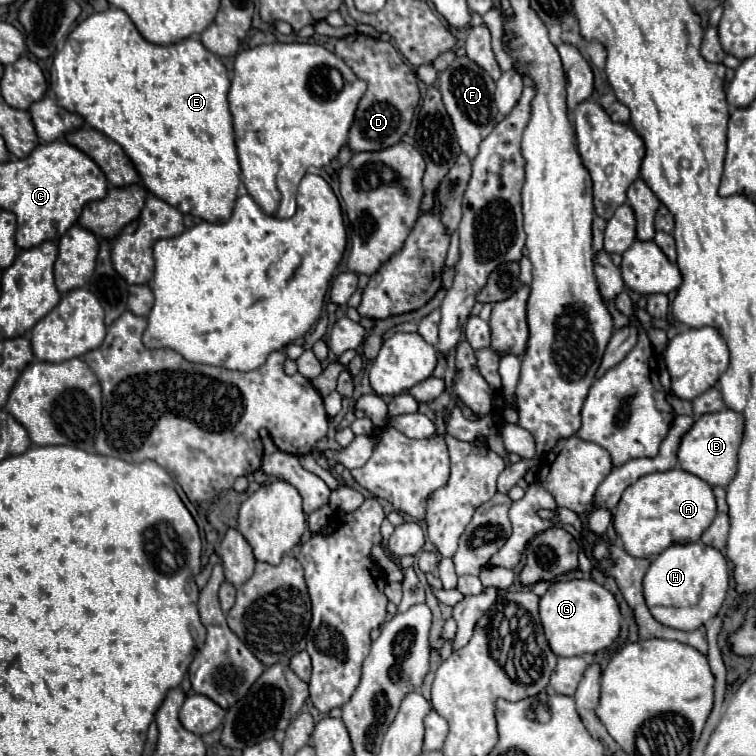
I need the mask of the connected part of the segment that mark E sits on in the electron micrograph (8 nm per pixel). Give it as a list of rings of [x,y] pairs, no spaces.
[[[111,7],[107,11],[93,13],[83,23],[79,23],[68,35],[64,48],[53,58],[52,65],[49,83],[51,90],[55,93],[57,105],[71,111],[71,113],[81,115],[87,125],[91,125],[93,129],[105,133],[115,143],[119,143],[123,147],[123,151],[129,155],[129,159],[133,161],[137,173],[141,175],[143,185],[153,195],[167,201],[171,207],[179,209],[181,213],[191,213],[191,215],[201,217],[203,221],[209,221],[209,223],[223,223],[223,221],[227,221],[231,217],[231,211],[233,211],[233,205],[235,205],[235,199],[237,199],[237,187],[242,184],[242,180],[241,167],[239,161],[237,161],[237,149],[235,149],[235,137],[233,137],[231,113],[229,113],[229,105],[227,105],[229,77],[227,77],[227,69],[221,63],[221,59],[215,53],[207,51],[201,41],[183,39],[183,41],[173,43],[173,45],[149,43],[147,39],[141,37],[141,33],[131,23],[131,19],[129,19],[129,15],[125,11]]]

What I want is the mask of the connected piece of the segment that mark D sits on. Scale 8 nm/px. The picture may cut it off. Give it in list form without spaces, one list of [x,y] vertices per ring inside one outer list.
[[[361,33],[339,39],[335,43],[335,55],[341,57],[353,69],[353,73],[369,85],[359,101],[359,107],[355,111],[355,123],[349,131],[351,151],[375,151],[399,143],[401,137],[407,133],[413,111],[419,103],[417,77],[413,69],[403,63],[401,55],[391,43]]]

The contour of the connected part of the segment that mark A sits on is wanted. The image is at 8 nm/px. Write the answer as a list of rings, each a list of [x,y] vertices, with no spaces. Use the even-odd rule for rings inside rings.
[[[671,469],[665,473],[649,473],[629,485],[615,509],[613,525],[627,553],[633,557],[653,557],[673,543],[699,541],[715,513],[713,487],[693,473]]]

